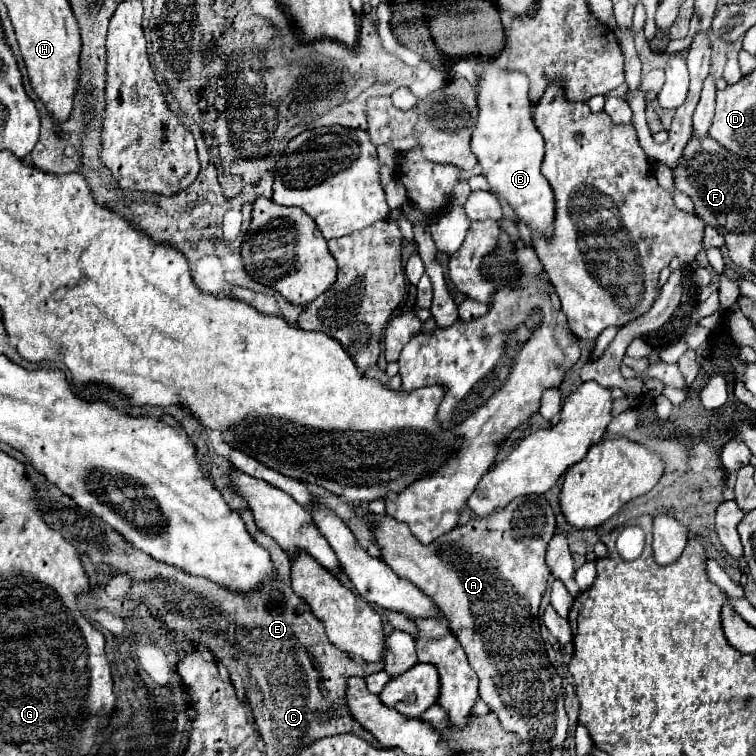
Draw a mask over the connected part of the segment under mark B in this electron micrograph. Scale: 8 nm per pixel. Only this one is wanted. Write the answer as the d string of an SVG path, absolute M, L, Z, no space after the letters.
M493 60L483 62L477 88L479 118L471 136L471 150L483 168L491 194L503 198L513 208L517 220L529 230L551 240L555 228L555 196L551 184L541 174L543 136L537 132L531 118L527 90L529 80L519 72L507 72L495 66Z

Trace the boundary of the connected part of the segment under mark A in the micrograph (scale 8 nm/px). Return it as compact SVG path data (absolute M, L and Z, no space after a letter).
M521 496L487 518L453 528L449 534L439 536L431 544L421 544L405 524L389 516L379 516L377 534L379 548L383 552L381 558L391 566L391 570L397 576L413 582L425 594L429 594L429 598L433 598L441 612L449 616L449 624L453 624L453 634L463 646L471 668L479 676L481 700L499 716L499 722L507 732L517 734L537 752L553 750L561 746L567 738L567 714L565 708L561 708L561 676L547 658L537 616L549 580L545 552L553 534L555 514L543 496Z

